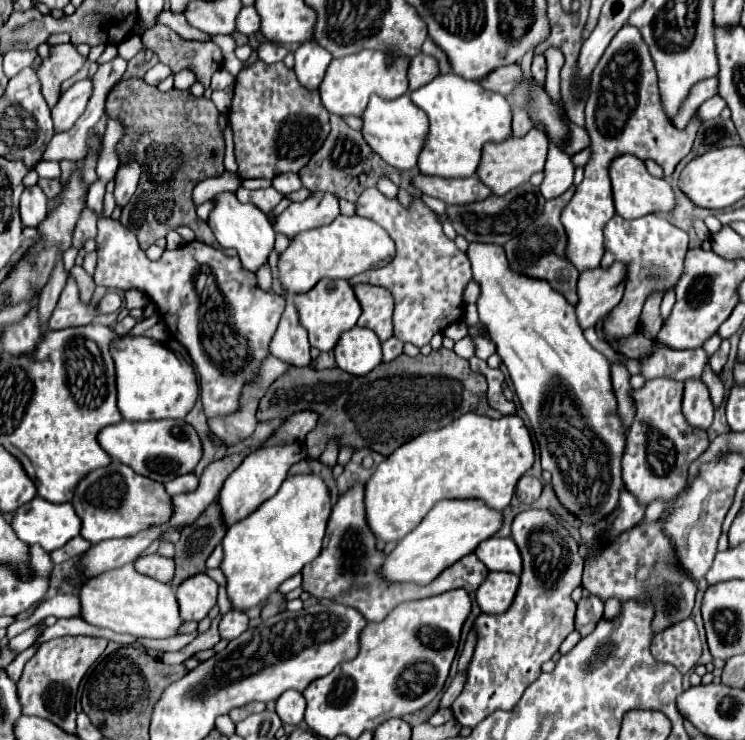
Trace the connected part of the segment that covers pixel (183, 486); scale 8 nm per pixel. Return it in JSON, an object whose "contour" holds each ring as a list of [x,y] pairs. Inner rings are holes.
{"contour":[[[184,474],[180,478],[174,478],[172,482],[166,482],[166,490],[170,496],[178,496],[178,494],[186,494],[196,490],[196,486],[200,484],[200,478],[196,474]]]}

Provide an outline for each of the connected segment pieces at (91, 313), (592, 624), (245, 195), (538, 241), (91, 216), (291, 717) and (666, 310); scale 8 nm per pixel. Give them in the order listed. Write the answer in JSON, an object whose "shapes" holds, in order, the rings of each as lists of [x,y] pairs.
{"shapes":[[[[70,278],[48,320],[48,328],[62,330],[62,328],[70,328],[70,326],[84,326],[84,324],[90,324],[96,314],[98,312],[90,304],[80,304],[76,282],[74,282],[74,278]]],[[[596,596],[582,598],[578,602],[574,630],[580,632],[580,636],[586,636],[588,632],[592,632],[596,628],[596,622],[600,622],[600,618],[602,618],[602,610],[604,610],[604,602],[600,598],[596,598]]],[[[238,188],[236,194],[238,194],[240,202],[252,202],[264,214],[270,214],[278,206],[278,202],[284,198],[274,188],[266,188],[266,190],[246,190],[246,188]]],[[[574,186],[570,190],[566,190],[562,196],[554,198],[554,200],[548,200],[546,206],[544,206],[544,212],[540,214],[538,222],[530,228],[528,234],[522,234],[518,238],[512,238],[510,242],[504,244],[504,250],[506,250],[506,256],[508,256],[508,262],[510,266],[516,270],[516,272],[522,272],[526,276],[532,276],[532,278],[542,278],[542,280],[548,280],[550,286],[560,292],[570,304],[576,304],[576,280],[578,280],[578,270],[566,260],[564,256],[564,248],[566,248],[566,234],[564,234],[564,228],[560,224],[560,212],[564,210],[564,206],[570,202],[572,194],[574,194]]],[[[84,210],[80,220],[78,220],[78,226],[76,226],[76,234],[74,234],[74,248],[76,250],[82,250],[84,244],[88,240],[96,238],[96,214],[92,210]]],[[[284,692],[276,700],[276,714],[284,724],[300,724],[304,720],[304,710],[306,710],[306,700],[300,692]]],[[[671,290],[663,297],[660,313],[663,320],[666,320],[670,315],[672,308],[676,302],[675,290]]]]}

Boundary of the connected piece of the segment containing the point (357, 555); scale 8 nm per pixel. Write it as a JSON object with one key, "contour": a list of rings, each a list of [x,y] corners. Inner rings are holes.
{"contour":[[[358,484],[338,498],[328,522],[328,528],[326,528],[322,552],[316,560],[312,560],[302,570],[302,576],[304,576],[302,586],[312,596],[330,598],[334,602],[354,606],[360,614],[364,614],[366,620],[380,622],[388,616],[388,612],[392,612],[392,608],[396,608],[398,604],[406,600],[420,600],[420,598],[436,596],[454,588],[464,588],[466,592],[474,592],[488,574],[486,566],[476,558],[476,554],[468,554],[460,562],[456,562],[456,566],[450,566],[448,570],[444,570],[428,586],[414,586],[414,584],[390,586],[376,576],[376,570],[382,566],[382,560],[384,560],[384,554],[376,548],[376,538],[366,524],[364,486]]]}

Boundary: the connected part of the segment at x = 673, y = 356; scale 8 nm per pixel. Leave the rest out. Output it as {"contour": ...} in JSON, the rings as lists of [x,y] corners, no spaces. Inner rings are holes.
{"contour":[[[654,346],[654,354],[642,358],[642,376],[652,378],[676,378],[680,382],[688,378],[700,378],[708,364],[708,354],[702,348],[696,350],[670,350]]]}

